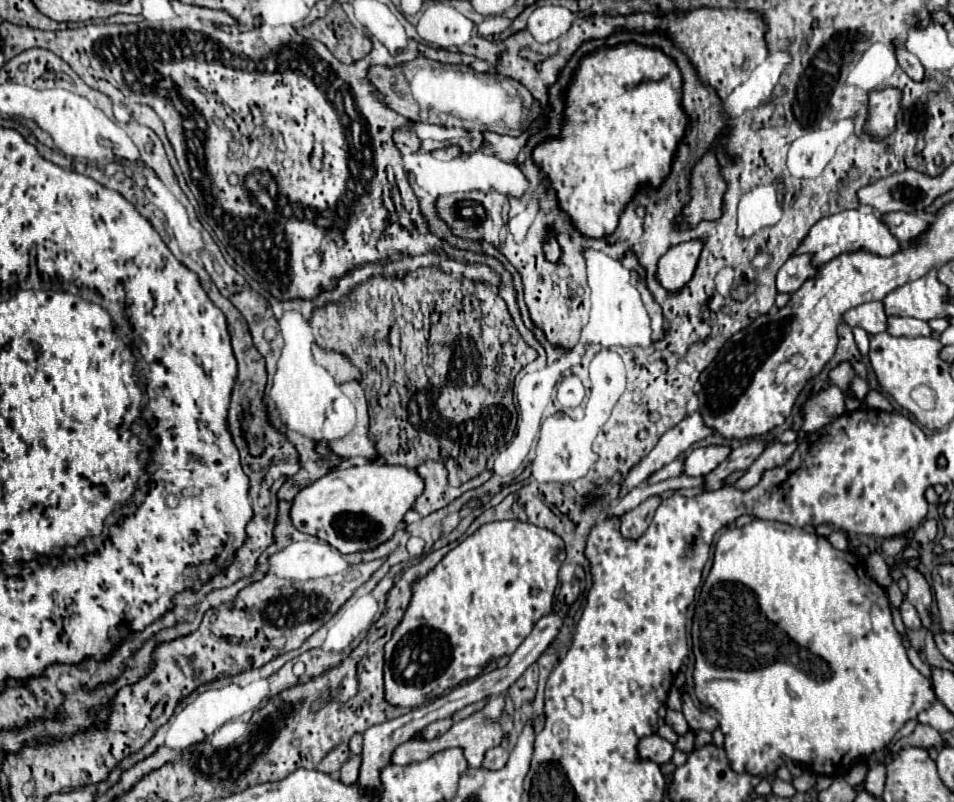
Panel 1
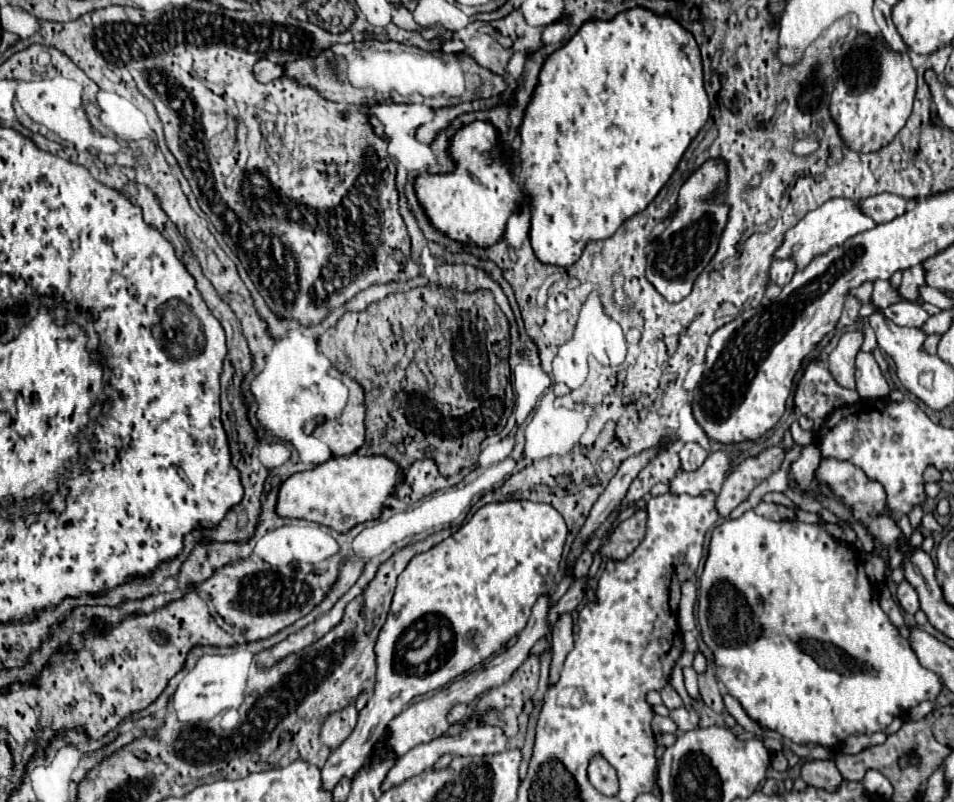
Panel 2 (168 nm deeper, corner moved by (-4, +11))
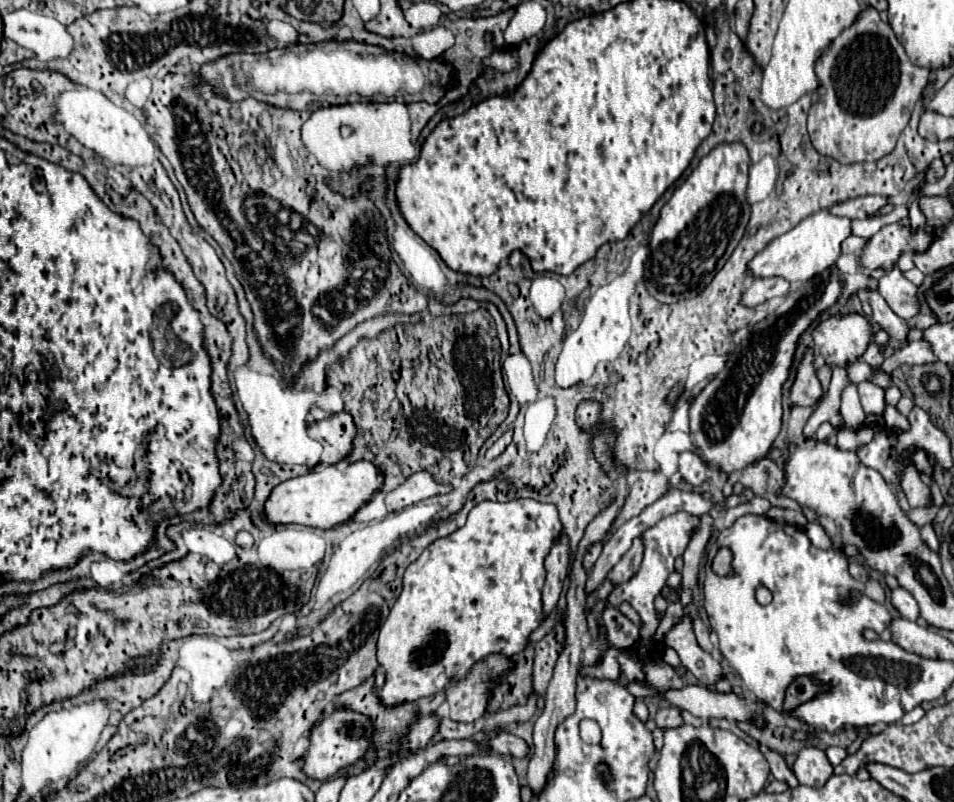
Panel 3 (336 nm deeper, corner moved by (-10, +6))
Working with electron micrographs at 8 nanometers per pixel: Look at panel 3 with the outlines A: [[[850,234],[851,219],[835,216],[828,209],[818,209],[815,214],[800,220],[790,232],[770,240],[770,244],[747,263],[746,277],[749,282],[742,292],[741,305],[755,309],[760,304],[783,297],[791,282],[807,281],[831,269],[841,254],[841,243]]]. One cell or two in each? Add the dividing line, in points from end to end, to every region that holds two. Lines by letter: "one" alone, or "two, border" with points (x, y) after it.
A: two, border (749, 280), (754, 277), (779, 276), (790, 282)

